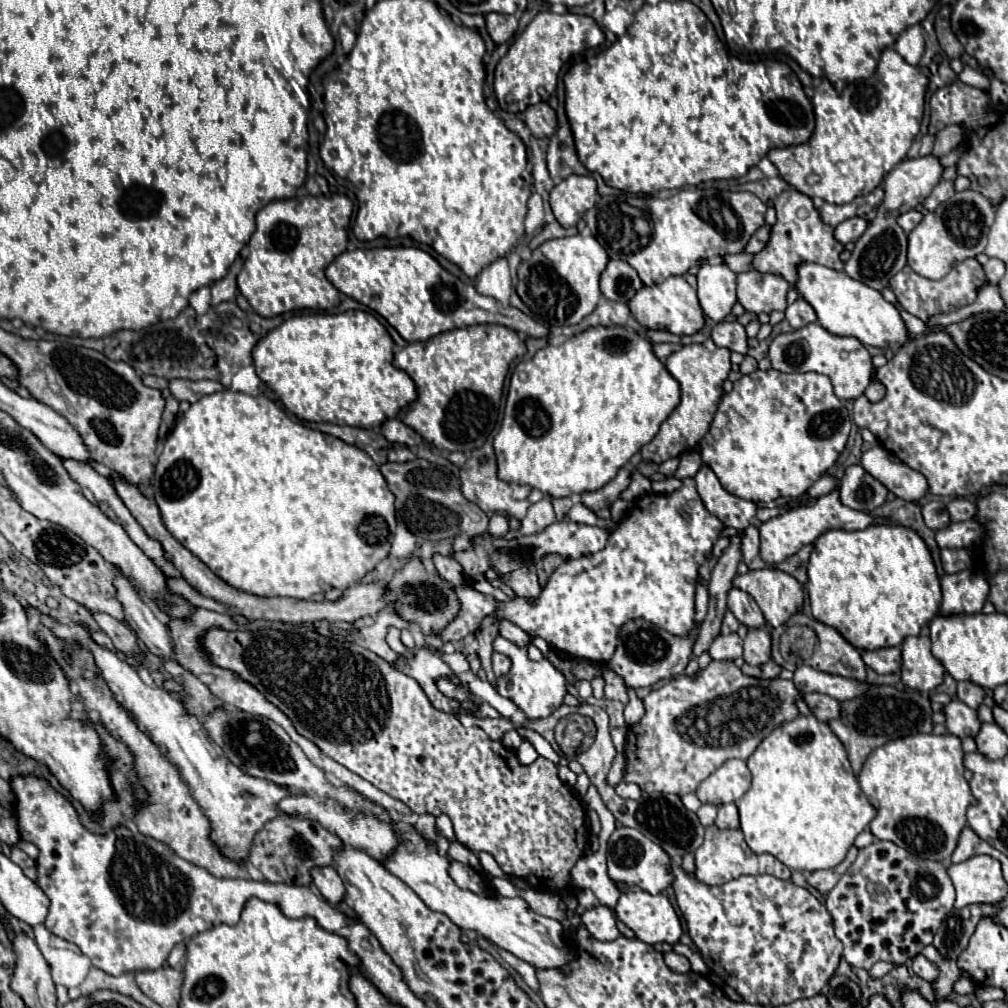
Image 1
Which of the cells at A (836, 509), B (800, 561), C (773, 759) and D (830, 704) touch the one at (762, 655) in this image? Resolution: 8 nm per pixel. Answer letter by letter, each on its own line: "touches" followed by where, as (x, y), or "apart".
A: apart
B: apart
C: apart
D: apart

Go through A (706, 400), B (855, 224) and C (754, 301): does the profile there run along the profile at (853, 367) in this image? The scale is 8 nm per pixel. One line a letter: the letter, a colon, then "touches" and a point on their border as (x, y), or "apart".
A: apart
B: apart
C: apart

